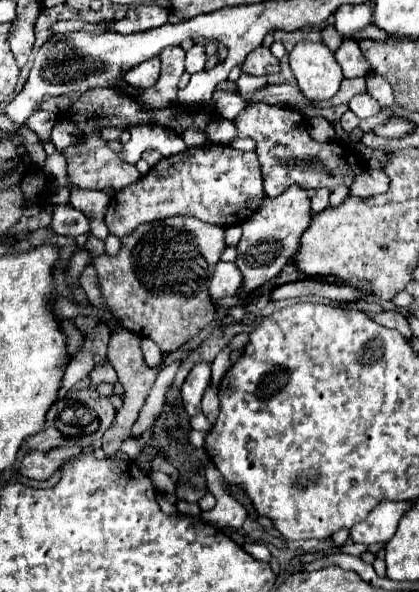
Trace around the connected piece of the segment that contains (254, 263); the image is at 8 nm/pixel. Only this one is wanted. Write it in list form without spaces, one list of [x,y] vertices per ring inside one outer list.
[[[290,186],[284,194],[276,198],[264,198],[262,206],[242,222],[242,238],[236,246],[238,258],[236,266],[242,272],[242,288],[250,294],[262,284],[278,276],[284,264],[294,256],[302,232],[310,226],[310,198],[300,186]]]

